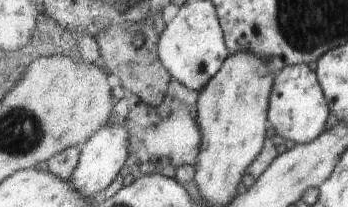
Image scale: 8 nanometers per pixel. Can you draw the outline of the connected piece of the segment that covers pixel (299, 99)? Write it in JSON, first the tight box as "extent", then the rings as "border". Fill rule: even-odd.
{"extent":[268,64,330,144],"border":[[[299,64],[286,66],[274,74],[274,77],[268,111],[273,129],[281,137],[297,144],[313,142],[318,135],[323,134],[330,108],[327,107],[328,101],[316,71],[312,71],[307,64]]]}

